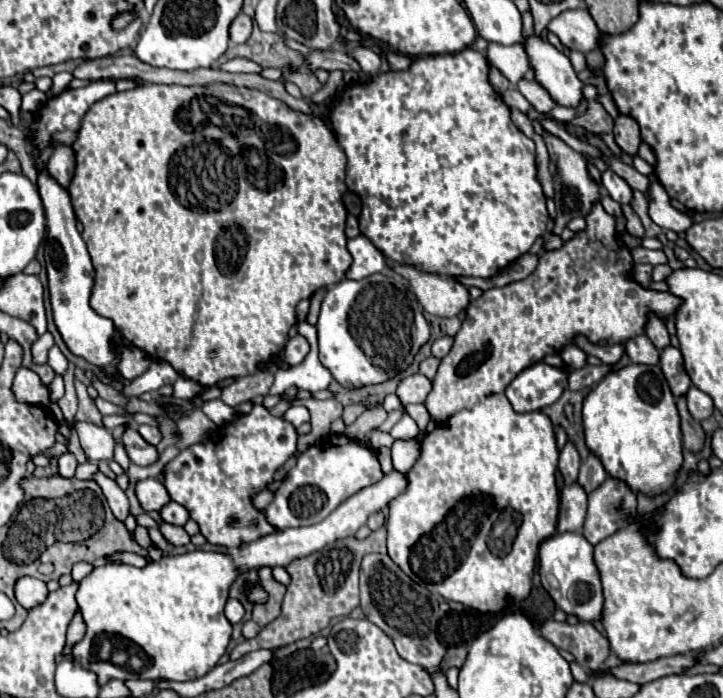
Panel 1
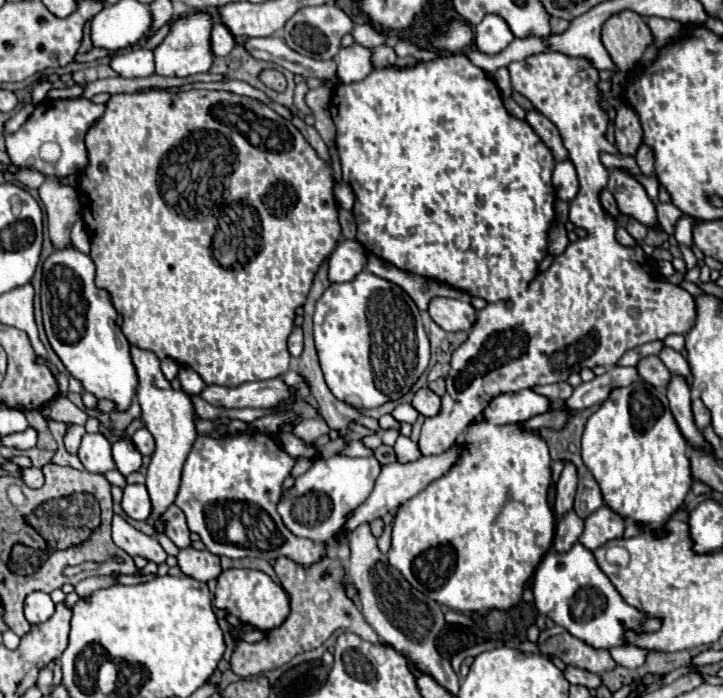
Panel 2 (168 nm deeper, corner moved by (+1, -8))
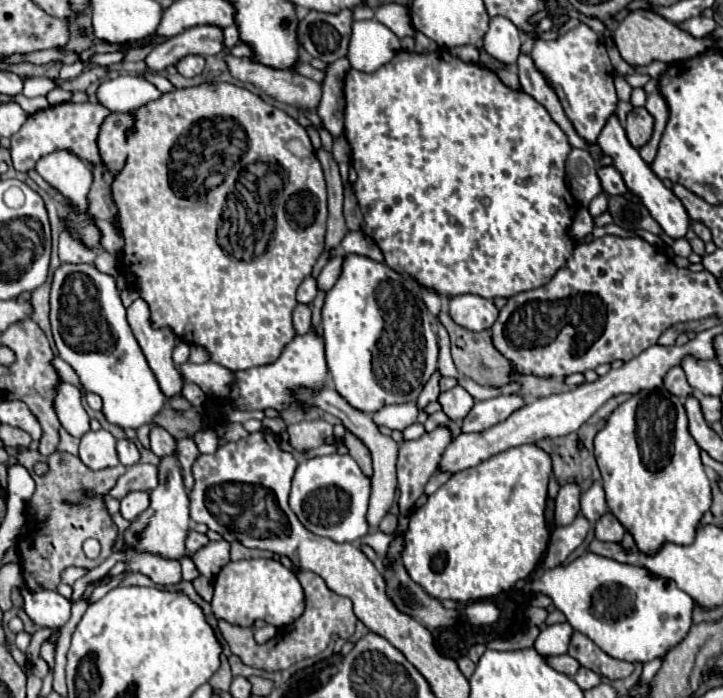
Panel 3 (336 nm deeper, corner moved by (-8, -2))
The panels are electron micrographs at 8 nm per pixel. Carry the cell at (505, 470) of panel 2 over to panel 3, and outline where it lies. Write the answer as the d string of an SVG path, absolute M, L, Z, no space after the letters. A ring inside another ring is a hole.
M536 444L510 448L470 470L452 474L450 480L428 496L426 504L410 518L402 550L402 562L410 578L430 596L456 602L494 598L512 590L518 580L528 578L540 566L540 560L546 554L550 528L544 510L550 476L552 458Z

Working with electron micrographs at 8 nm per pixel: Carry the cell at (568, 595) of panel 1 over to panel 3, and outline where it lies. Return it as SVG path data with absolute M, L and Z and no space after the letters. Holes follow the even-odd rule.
M586 550L576 560L568 562L566 566L546 568L540 576L530 580L530 588L538 594L544 594L552 598L554 606L566 616L568 624L588 636L592 642L596 642L606 654L628 660L628 662L648 662L656 656L664 656L672 646L676 646L692 626L690 616L694 610L692 598L678 590L678 586L670 580L652 578L646 570L630 564L614 562L612 558L598 556L590 550Z

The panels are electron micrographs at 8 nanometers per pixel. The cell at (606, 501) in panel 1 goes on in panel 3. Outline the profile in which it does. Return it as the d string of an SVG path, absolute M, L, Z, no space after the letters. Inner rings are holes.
M606 512L596 524L594 524L594 536L598 540L604 540L604 542L620 542L622 536L624 536L624 526L620 524L620 520L612 514L612 512Z

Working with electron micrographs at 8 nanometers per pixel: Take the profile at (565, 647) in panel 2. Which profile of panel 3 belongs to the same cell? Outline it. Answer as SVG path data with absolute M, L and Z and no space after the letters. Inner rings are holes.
M580 632L572 634L570 640L570 648L568 654L572 658L576 658L584 668L594 670L600 676L606 676L610 680L618 680L618 678L628 678L634 672L634 664L626 662L626 660L616 660L612 656L608 656L604 650L600 650L590 638L586 638Z

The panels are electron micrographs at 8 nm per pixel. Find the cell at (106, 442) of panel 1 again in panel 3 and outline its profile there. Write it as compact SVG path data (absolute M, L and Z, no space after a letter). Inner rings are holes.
M108 430L86 432L80 442L80 460L92 470L118 466L116 438Z

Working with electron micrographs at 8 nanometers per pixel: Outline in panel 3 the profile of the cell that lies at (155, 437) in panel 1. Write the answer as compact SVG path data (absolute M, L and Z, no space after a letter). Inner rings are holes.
M152 426L152 430L150 430L150 450L158 458L174 454L176 452L176 440L162 426Z

